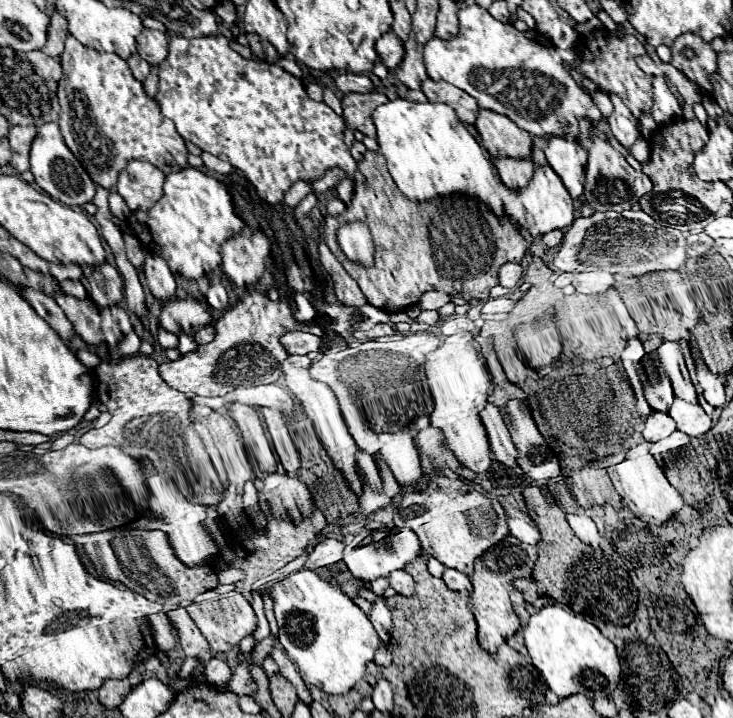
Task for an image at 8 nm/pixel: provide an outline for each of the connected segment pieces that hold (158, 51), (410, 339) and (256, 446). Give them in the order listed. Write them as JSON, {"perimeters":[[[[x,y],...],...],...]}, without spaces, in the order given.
{"perimeters":[[[[147,30],[137,36],[137,52],[141,58],[145,58],[149,64],[159,64],[165,60],[169,48],[169,36],[159,30]]],[[[411,332],[411,334],[399,336],[399,340],[391,338],[391,340],[367,340],[367,342],[357,343],[352,336],[352,342],[347,340],[346,347],[322,351],[321,360],[311,366],[311,376],[319,382],[325,382],[335,392],[345,424],[357,448],[371,456],[379,454],[389,468],[393,464],[399,466],[395,468],[393,475],[401,486],[415,484],[421,478],[421,460],[415,448],[414,438],[421,428],[429,426],[429,416],[433,412],[433,398],[431,398],[431,390],[427,386],[427,378],[423,372],[423,362],[425,362],[425,352],[435,350],[437,346],[439,346],[439,338],[431,332]]],[[[235,402],[227,408],[227,414],[237,422],[245,444],[249,446],[251,454],[259,462],[259,468],[267,474],[273,472],[275,470],[275,456],[271,452],[271,446],[269,446],[269,440],[265,436],[265,430],[263,430],[263,424],[259,420],[257,410],[251,406]]]]}

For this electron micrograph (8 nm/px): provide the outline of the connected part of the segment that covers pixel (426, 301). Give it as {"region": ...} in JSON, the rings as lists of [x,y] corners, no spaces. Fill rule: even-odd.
{"region":[[[429,290],[429,292],[425,292],[425,294],[417,300],[415,308],[419,308],[419,310],[439,310],[439,308],[445,306],[449,300],[451,300],[449,294],[437,292],[437,290]]]}

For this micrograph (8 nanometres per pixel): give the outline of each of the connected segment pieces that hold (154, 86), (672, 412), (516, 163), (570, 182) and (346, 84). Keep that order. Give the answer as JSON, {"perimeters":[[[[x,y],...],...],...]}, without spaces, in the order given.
{"perimeters":[[[[151,66],[151,72],[145,78],[145,82],[143,82],[147,94],[155,94],[159,90],[159,76],[157,76],[157,72],[159,72],[159,66]]],[[[675,398],[669,408],[669,416],[677,422],[677,430],[689,436],[703,436],[711,430],[711,416],[707,416],[699,404],[689,404]]],[[[497,158],[493,160],[501,182],[511,190],[517,192],[519,188],[527,186],[529,180],[533,178],[533,162],[527,160],[515,160],[515,158]]],[[[553,136],[549,138],[545,156],[551,168],[563,180],[571,198],[579,198],[583,194],[585,166],[587,166],[587,152],[579,146],[579,142],[567,140],[563,136]]],[[[345,72],[345,74],[339,74],[335,78],[335,84],[337,88],[347,94],[347,92],[371,92],[374,89],[371,78],[365,74],[351,74],[351,72]]]]}

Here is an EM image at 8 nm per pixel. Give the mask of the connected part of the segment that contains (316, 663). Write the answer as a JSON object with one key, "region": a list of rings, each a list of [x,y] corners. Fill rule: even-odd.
{"region":[[[299,570],[289,574],[285,580],[271,584],[271,596],[275,600],[275,618],[279,624],[279,642],[285,650],[285,654],[297,664],[301,678],[317,686],[325,694],[347,694],[365,674],[365,666],[373,660],[381,640],[369,622],[367,614],[347,596],[343,594],[335,584],[323,580],[313,570]]]}

